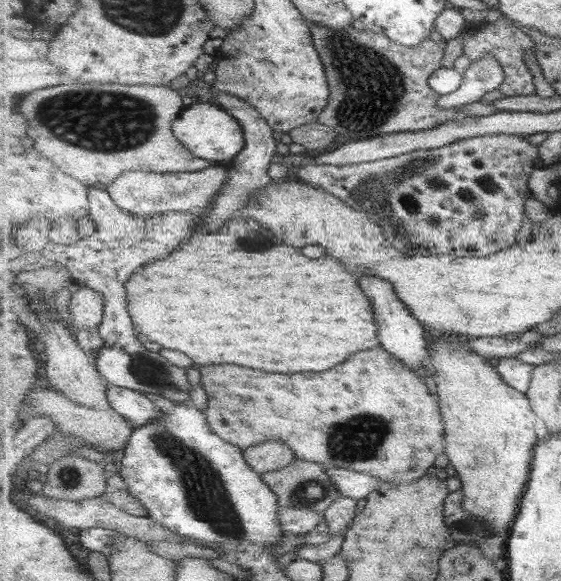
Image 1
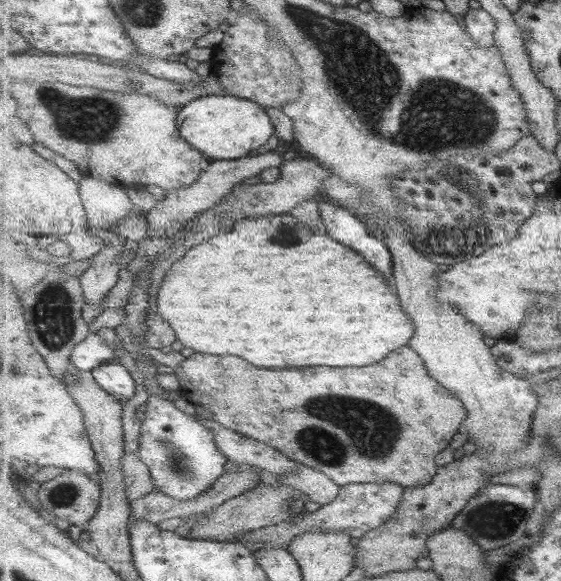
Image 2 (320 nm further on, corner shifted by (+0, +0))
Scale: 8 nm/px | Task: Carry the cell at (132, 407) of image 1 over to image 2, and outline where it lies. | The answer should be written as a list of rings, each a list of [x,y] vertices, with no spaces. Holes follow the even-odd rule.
[[[117,358],[94,368],[92,375],[97,384],[111,395],[122,396],[128,401],[135,394],[135,380],[129,374],[129,370],[123,364],[119,364]]]

